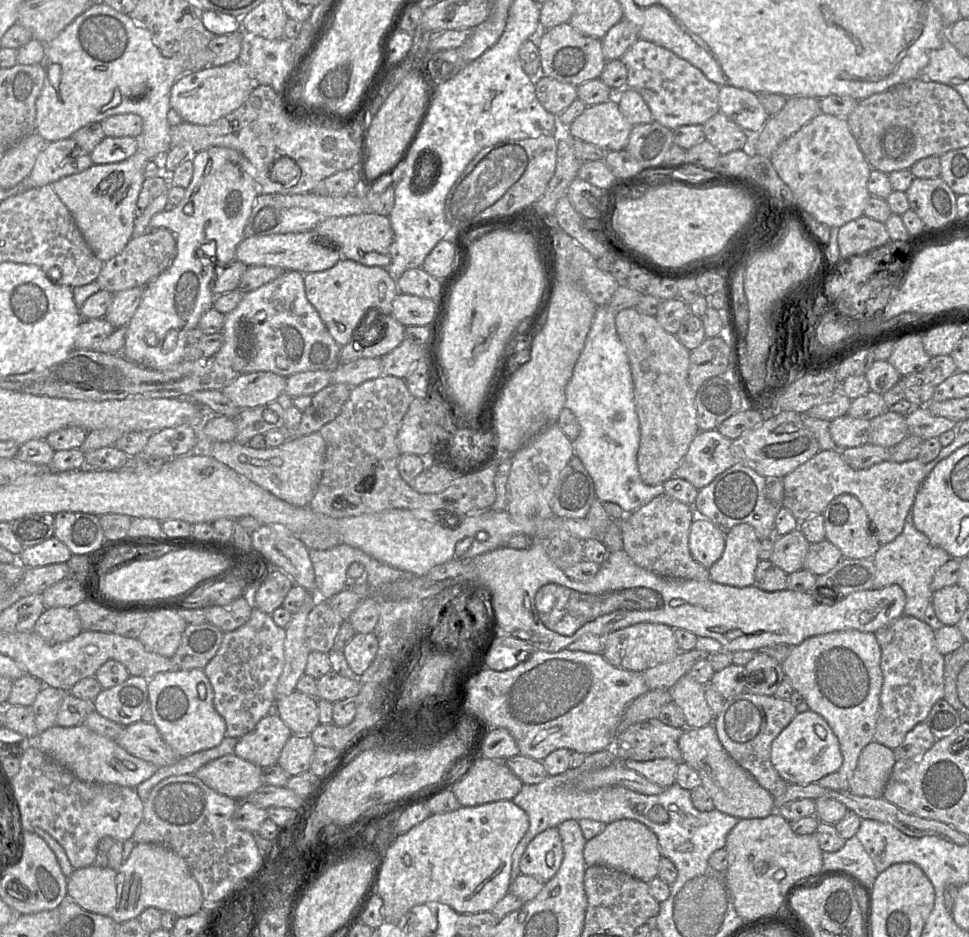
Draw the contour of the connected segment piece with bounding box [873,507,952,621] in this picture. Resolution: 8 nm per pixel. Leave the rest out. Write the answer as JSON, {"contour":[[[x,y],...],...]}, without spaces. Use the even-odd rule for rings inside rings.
{"contour":[[[911,507],[902,533],[893,541],[881,544],[873,556],[876,570],[873,589],[881,589],[892,584],[899,585],[906,594],[903,615],[924,621],[928,604],[934,593],[930,588],[933,577],[937,570],[951,558],[944,549],[931,544],[928,537],[916,529]]]}

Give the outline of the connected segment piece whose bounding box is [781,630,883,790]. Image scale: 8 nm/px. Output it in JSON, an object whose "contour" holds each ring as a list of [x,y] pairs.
{"contour":[[[857,630],[835,631],[809,637],[792,646],[788,657],[781,663],[782,670],[794,690],[798,691],[811,711],[821,715],[839,741],[843,762],[838,769],[840,789],[848,790],[862,749],[873,741],[880,709],[883,673],[880,667],[881,648],[874,633]]]}

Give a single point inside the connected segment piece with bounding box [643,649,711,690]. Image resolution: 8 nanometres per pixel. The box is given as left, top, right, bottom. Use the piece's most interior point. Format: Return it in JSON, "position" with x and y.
{"position":[662,676]}

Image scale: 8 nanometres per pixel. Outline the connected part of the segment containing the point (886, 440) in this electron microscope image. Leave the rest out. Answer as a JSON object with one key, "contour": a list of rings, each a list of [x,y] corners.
{"contour":[[[888,410],[870,420],[869,443],[872,445],[891,448],[908,435],[906,415]]]}

